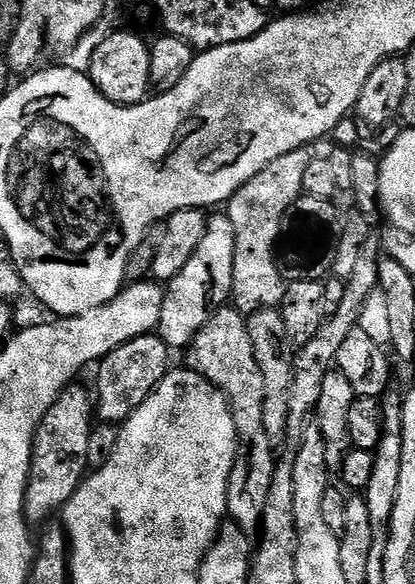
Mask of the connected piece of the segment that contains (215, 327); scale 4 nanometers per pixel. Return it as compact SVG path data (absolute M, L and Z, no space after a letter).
M233 308L218 310L191 340L185 354L185 365L197 374L204 375L230 403L237 426L239 446L233 472L229 474L227 515L242 530L257 531L261 527L264 508L267 506L268 492L271 491L276 457L274 458L272 442L266 434L264 422L265 378L255 358L252 336L248 336L246 318Z

